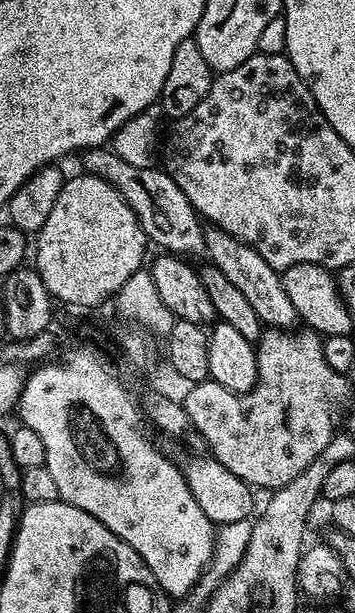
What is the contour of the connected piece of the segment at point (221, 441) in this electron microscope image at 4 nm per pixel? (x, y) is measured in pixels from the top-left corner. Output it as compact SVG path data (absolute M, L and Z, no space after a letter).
M301 328L298 334L285 334L289 332L281 332L277 338L277 343L273 346L273 351L270 354L262 353L259 358L259 369L257 372L257 385L249 391L248 394L233 394L227 388L223 388L218 382L212 380L206 380L199 382L188 387L189 391L186 392L185 398L183 397L183 405L186 410L186 414L189 417L189 425L194 431L196 429L201 433L201 438L210 446L212 457L216 458L219 464L223 464L224 468L229 468L231 472L243 481L250 488L258 488L262 486L265 492L272 492L277 490L280 486L286 486L291 480L295 480L295 476L299 476L299 472L303 472L301 466L301 460L309 454L309 450L317 450L322 448L323 442L330 442L335 432L327 432L327 424L335 424L334 419L331 417L331 413L327 407L325 407L325 394L327 394L327 387L325 387L325 378L329 378L329 375L335 371L328 366L327 360L324 358L324 348L322 346L322 335L310 328Z

